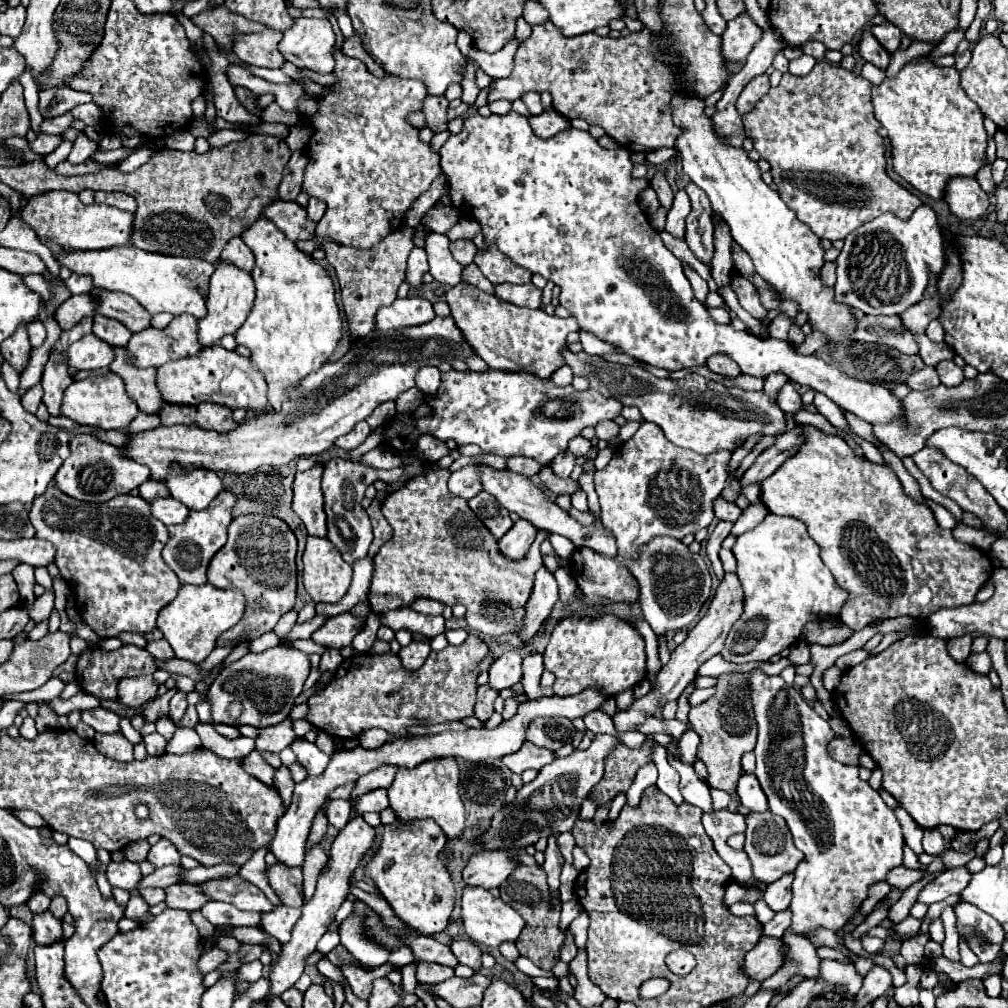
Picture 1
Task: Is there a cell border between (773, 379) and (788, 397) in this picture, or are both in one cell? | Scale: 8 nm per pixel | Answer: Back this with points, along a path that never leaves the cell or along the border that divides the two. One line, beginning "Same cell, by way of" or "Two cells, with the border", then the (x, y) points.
Two cells, with the border (775, 401), (777, 393), (779, 393), (779, 391), (783, 389), (783, 387), (785, 387), (785, 385), (787, 385), (789, 381)

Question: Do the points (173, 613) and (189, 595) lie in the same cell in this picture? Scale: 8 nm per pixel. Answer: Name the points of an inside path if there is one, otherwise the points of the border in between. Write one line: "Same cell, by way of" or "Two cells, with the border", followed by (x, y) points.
Same cell, by way of (178, 603)

